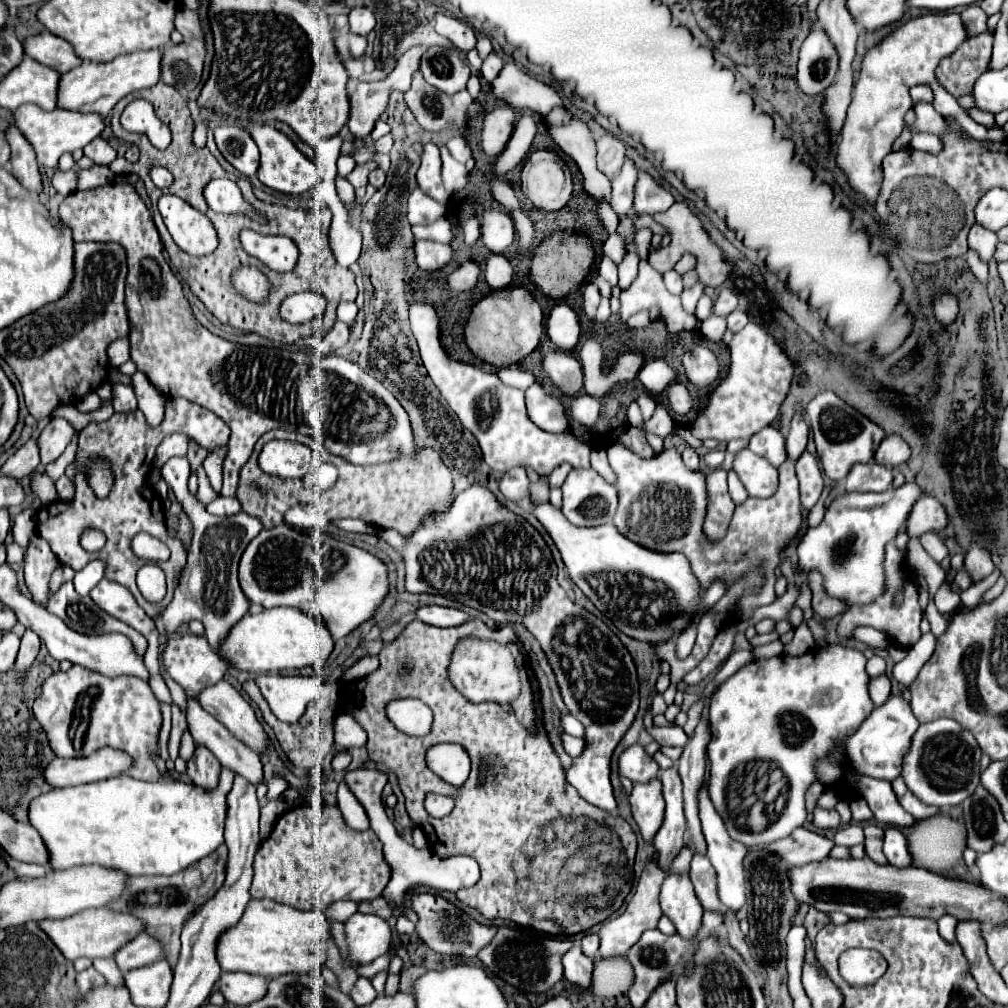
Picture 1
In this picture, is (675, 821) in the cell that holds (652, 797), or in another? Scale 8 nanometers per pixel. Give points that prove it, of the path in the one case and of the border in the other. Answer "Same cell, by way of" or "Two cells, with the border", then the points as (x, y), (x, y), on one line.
Two cells, with the border (653, 842), (657, 831), (659, 831), (663, 824), (666, 809), (662, 792), (663, 784), (658, 776)

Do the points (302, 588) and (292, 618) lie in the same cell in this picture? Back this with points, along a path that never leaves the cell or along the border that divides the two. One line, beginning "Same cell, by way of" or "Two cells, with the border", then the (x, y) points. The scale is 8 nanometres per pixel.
Two cells, with the border (264, 608), (296, 607), (301, 611), (312, 614), (312, 616), (323, 618), (324, 624), (327, 624), (328, 630), (331, 632), (336, 644)

